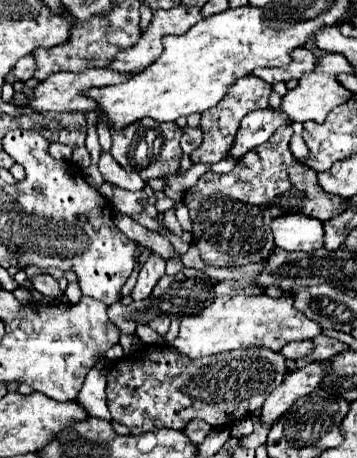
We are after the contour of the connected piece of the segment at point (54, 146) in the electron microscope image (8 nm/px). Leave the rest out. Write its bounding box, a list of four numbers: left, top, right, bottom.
[48,143,73,161]

